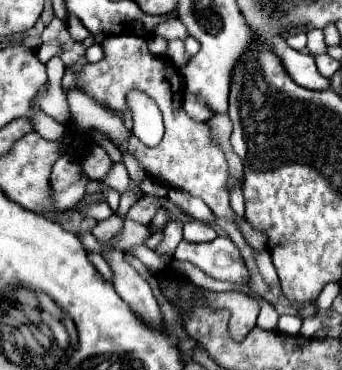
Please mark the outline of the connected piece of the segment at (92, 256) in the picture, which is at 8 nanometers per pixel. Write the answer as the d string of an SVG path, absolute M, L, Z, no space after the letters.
M92 252L88 253L88 258L102 277L108 281L111 281L113 273L105 259L100 254Z

